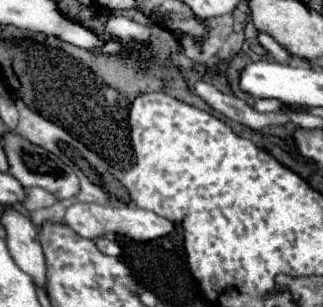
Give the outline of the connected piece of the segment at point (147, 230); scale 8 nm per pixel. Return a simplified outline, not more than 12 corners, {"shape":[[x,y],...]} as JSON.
{"shape":[[76,202],[64,222],[84,238],[146,242],[174,224],[134,206]]}

